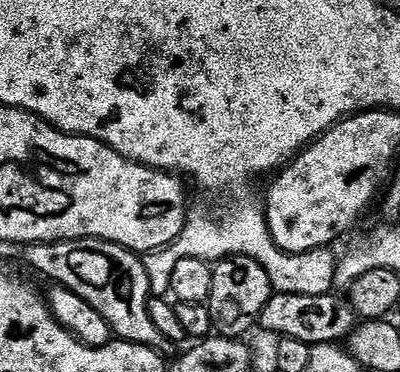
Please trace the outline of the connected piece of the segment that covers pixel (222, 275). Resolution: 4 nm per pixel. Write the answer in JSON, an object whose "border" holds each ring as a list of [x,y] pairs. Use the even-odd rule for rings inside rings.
{"border":[[[227,257],[216,262],[213,265],[211,295],[207,302],[214,330],[222,337],[244,338],[244,333],[260,322],[263,307],[267,307],[273,294],[273,284],[267,271],[255,259]]]}

